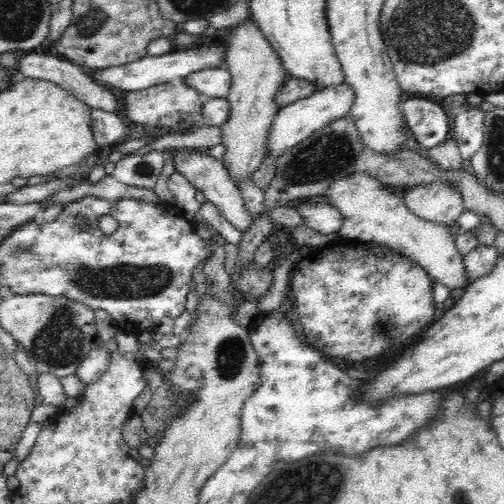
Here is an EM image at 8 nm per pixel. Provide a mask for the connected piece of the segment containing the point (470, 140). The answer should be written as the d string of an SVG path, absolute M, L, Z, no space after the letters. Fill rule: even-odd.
M470 106L469 110L460 112L454 118L454 133L452 139L456 141L459 153L468 163L472 156L480 150L484 138L485 112L480 107Z

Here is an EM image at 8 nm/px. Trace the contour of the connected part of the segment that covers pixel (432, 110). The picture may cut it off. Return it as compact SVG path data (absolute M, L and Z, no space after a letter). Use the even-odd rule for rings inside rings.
M406 96L400 102L403 118L419 142L422 151L448 140L450 122L440 105L428 99Z

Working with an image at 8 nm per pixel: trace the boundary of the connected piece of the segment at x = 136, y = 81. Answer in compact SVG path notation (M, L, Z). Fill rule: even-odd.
M202 45L201 47L190 46L188 50L163 54L162 56L143 56L140 60L122 64L120 66L108 66L104 70L89 70L90 77L108 89L126 90L134 92L144 90L162 83L180 81L192 72L198 72L200 68L216 68L224 65L225 47L222 45L212 46Z

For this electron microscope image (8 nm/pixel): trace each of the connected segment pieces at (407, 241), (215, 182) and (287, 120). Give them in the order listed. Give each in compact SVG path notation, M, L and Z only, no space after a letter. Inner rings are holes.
M356 173L334 182L324 195L330 196L329 203L342 215L342 228L338 237L343 240L358 240L364 243L384 244L412 259L438 282L453 293L463 291L468 284L468 273L464 267L464 255L456 250L455 238L450 227L420 219L408 211L400 192L390 191L368 173Z
M193 149L174 150L174 163L176 163L176 173L180 174L184 179L190 181L194 187L204 194L205 200L213 204L220 214L232 226L241 233L246 233L248 228L252 226L253 218L248 211L248 207L244 204L244 199L241 195L241 190L236 186L236 183L230 179L227 169L222 162L214 159L209 153L193 152Z
M348 83L336 87L326 87L324 90L313 92L308 98L300 99L278 110L268 130L265 155L277 159L284 151L290 150L296 143L308 138L315 130L325 127L328 123L348 115L352 106L354 94Z

